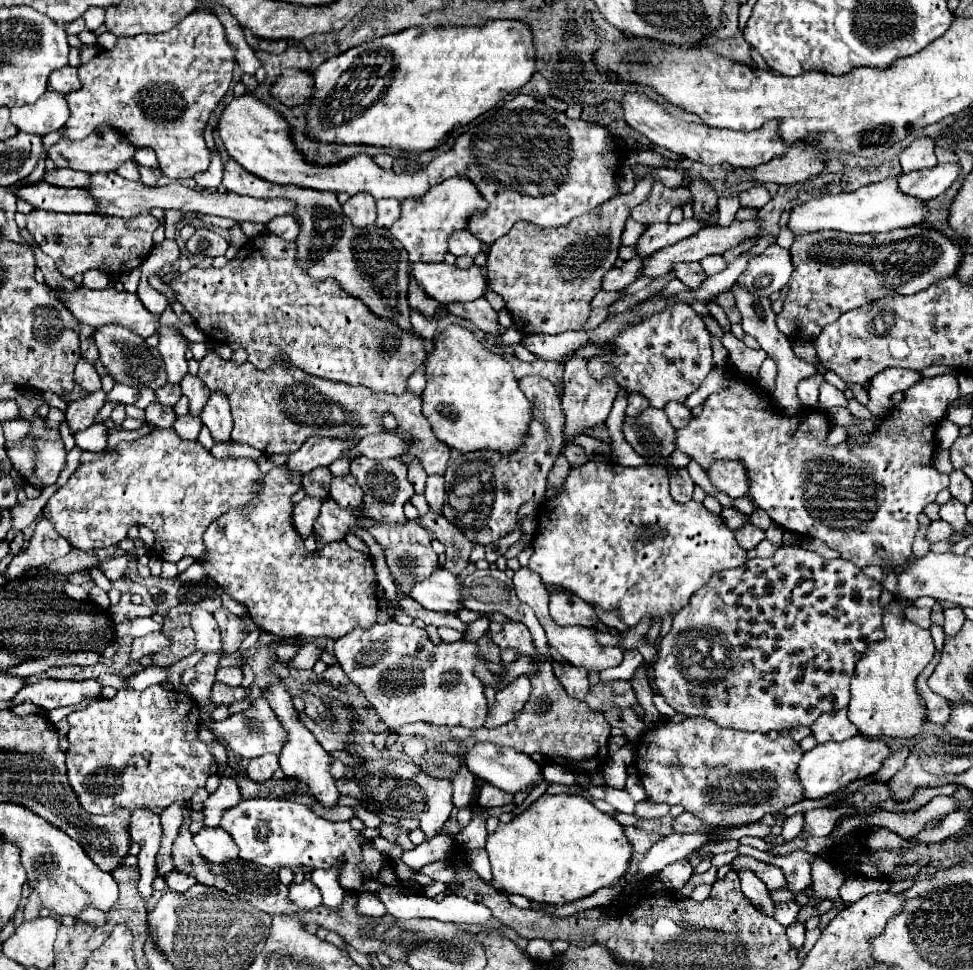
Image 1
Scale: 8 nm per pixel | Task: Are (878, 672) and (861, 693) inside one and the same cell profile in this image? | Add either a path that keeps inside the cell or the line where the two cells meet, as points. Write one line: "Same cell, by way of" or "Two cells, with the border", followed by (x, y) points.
Same cell, by way of (872, 683)

